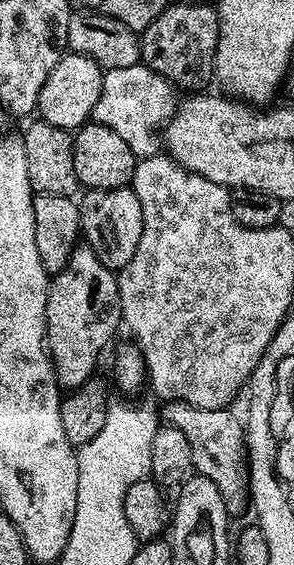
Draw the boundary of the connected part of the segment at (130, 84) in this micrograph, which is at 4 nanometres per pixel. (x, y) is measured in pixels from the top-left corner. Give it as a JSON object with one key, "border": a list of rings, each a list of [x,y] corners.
{"border":[[[141,63],[107,69],[106,81],[92,111],[93,121],[110,126],[116,134],[121,135],[137,159],[159,153],[160,131],[178,106],[176,94],[165,78],[163,73],[152,71]]]}

